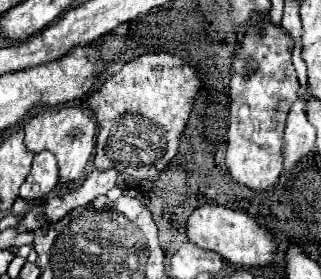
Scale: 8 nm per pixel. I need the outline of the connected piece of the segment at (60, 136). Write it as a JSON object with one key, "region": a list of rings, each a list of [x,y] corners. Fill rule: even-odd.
{"region":[[[76,105],[76,107],[46,109],[34,117],[28,117],[24,123],[24,131],[30,151],[38,153],[48,149],[56,155],[60,167],[60,183],[66,183],[78,179],[83,174],[84,167],[94,151],[94,137],[98,135],[98,125],[88,109]]]}

